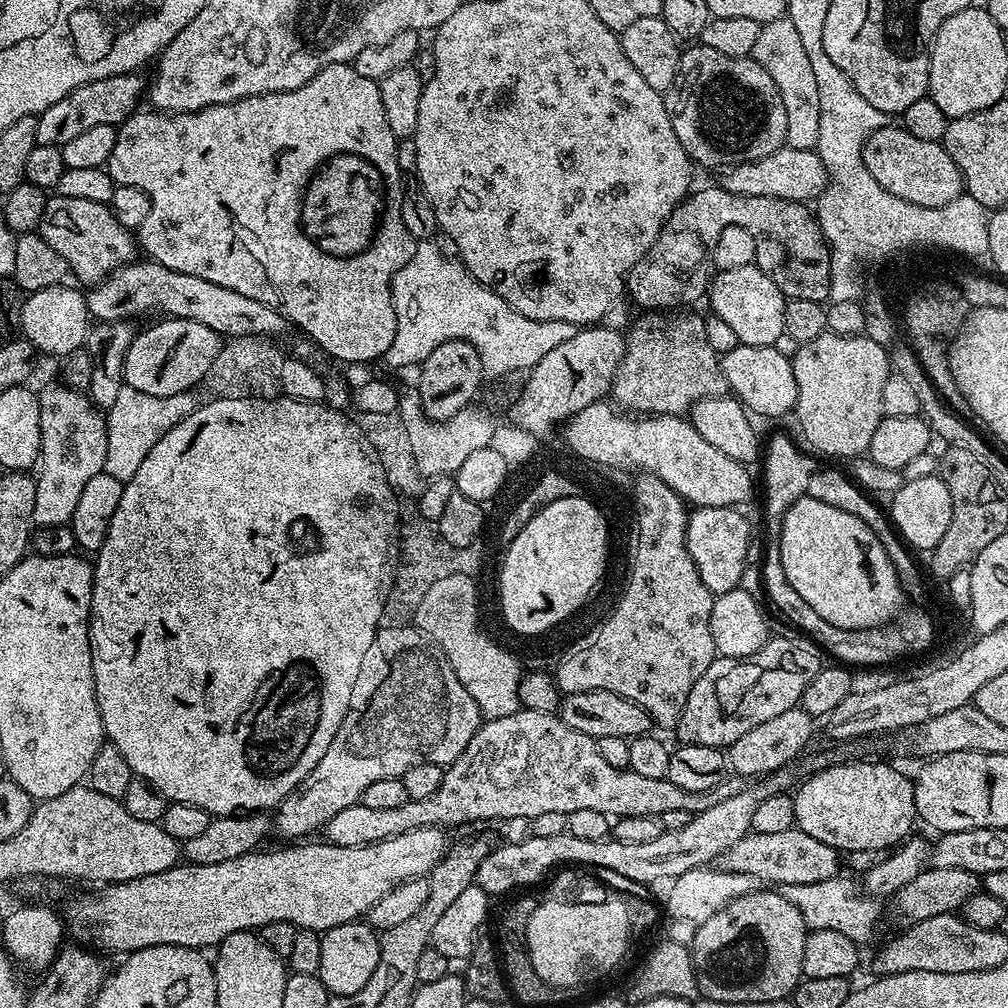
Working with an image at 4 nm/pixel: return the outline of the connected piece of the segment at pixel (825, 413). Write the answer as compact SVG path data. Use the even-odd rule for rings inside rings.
M824 332L816 340L802 344L791 357L798 398L794 417L813 453L824 456L860 458L884 419L882 386L890 375L888 351L866 335L840 336Z

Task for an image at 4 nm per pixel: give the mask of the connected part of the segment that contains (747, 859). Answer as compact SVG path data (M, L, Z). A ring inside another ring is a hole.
M794 827L781 833L748 833L719 856L716 864L724 872L750 874L759 881L770 880L774 883L771 885L785 888L835 879L839 875L840 864L842 868L842 856L836 848Z

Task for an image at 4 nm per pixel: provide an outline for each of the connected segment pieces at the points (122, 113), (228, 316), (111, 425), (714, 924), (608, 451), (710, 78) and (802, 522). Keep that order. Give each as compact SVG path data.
M136 72L118 74L110 78L102 78L98 82L90 82L70 94L66 98L58 98L54 106L50 106L36 117L36 142L38 144L61 145L70 142L78 134L91 130L99 124L121 125L133 112L136 104L146 92L146 80Z
M143 259L123 264L106 279L87 289L88 314L93 321L131 321L132 316L153 308L154 311L164 312L160 314L174 320L186 318L190 322L202 322L202 326L210 326L210 330L214 330L222 338L273 338L272 336L280 336L284 331L289 331L290 325L286 317L278 310L266 306L266 302L246 298L246 294L234 294L234 290L226 290L226 286L206 282L206 278L198 278L195 274L178 274L178 270L170 270L157 260Z
M127 386L118 390L118 398L114 406L106 410L108 437L106 438L106 462L104 472L110 478L127 481L134 478L138 466L158 446L158 442L178 422L182 422L198 406L198 400L192 397L191 391L182 394L170 394L166 398L158 398L154 394L142 394L142 390L134 390Z
M757 890L742 898L734 898L718 914L706 918L695 929L690 939L690 951L694 962L694 974L698 978L700 996L714 1002L778 1002L791 997L804 976L802 954L806 951L808 923L802 918L798 906L794 906L783 891Z
M601 402L578 410L578 414L567 421L563 432L563 439L575 445L589 465L599 460L658 470L660 480L696 508L735 508L744 506L752 496L752 476L748 473L751 471L734 458L726 458L722 450L710 446L710 442L694 430L691 419L684 416L625 414L619 407Z
M697 43L688 46L680 53L680 69L674 78L674 82L668 91L663 93L664 105L670 114L670 126L674 126L674 134L678 134L678 142L686 150L688 159L697 165L704 164L707 160L732 160L728 162L739 162L742 160L761 160L764 156L774 154L778 149L785 147L787 138L787 116L786 108L782 104L782 96L778 92L778 86L774 84L773 78L753 58L743 56L742 58L726 58L726 54L718 54L718 50L710 50L710 46Z
M810 495L798 498L786 510L782 522L781 556L782 567L786 570L790 586L794 586L799 597L819 617L833 626L844 627L846 630L882 627L884 624L891 624L901 615L900 603L906 592L895 566L891 564L882 542L870 530L870 526L862 518L848 514L844 508L827 505Z

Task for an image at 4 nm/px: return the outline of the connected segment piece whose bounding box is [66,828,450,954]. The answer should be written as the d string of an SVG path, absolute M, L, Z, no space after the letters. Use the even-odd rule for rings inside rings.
M415 828L406 834L398 834L394 838L386 838L382 842L371 844L370 846L334 846L327 842L319 842L320 844L292 842L284 846L288 848L276 848L273 852L264 852L265 850L247 852L242 854L242 858L230 858L230 862L218 862L214 866L198 866L197 864L181 862L175 864L170 870L162 870L162 874L146 874L146 878L134 878L128 881L127 884L110 884L101 887L99 889L101 891L100 896L80 896L77 900L70 901L68 904L68 916L66 912L66 928L73 941L85 946L91 946L101 953L121 952L121 954L137 952L146 946L162 946L163 944L166 946L199 948L201 950L215 949L230 934L262 930L270 922L290 922L297 930L308 928L312 932L323 934L334 926L342 926L343 924L359 921L383 896L388 894L390 890L394 890L394 886L398 886L407 880L419 880L427 877L432 867L444 857L445 852L450 847L450 840L447 840L444 836L447 835L443 828Z

